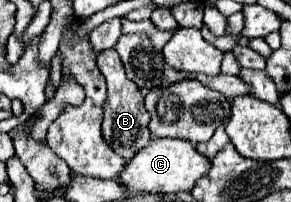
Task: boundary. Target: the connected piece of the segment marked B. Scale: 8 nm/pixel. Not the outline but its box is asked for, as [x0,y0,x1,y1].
[98,48,152,160]

